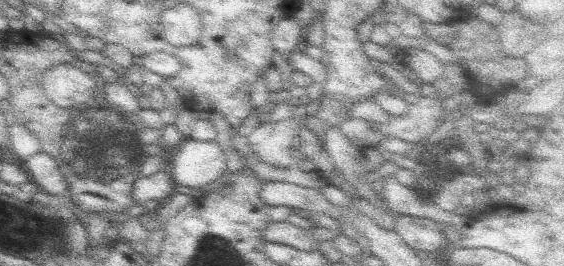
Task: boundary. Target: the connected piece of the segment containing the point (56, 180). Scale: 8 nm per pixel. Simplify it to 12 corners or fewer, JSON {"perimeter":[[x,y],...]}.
{"perimeter":[[41,151],[23,163],[39,189],[69,191],[69,181],[51,155]]}

